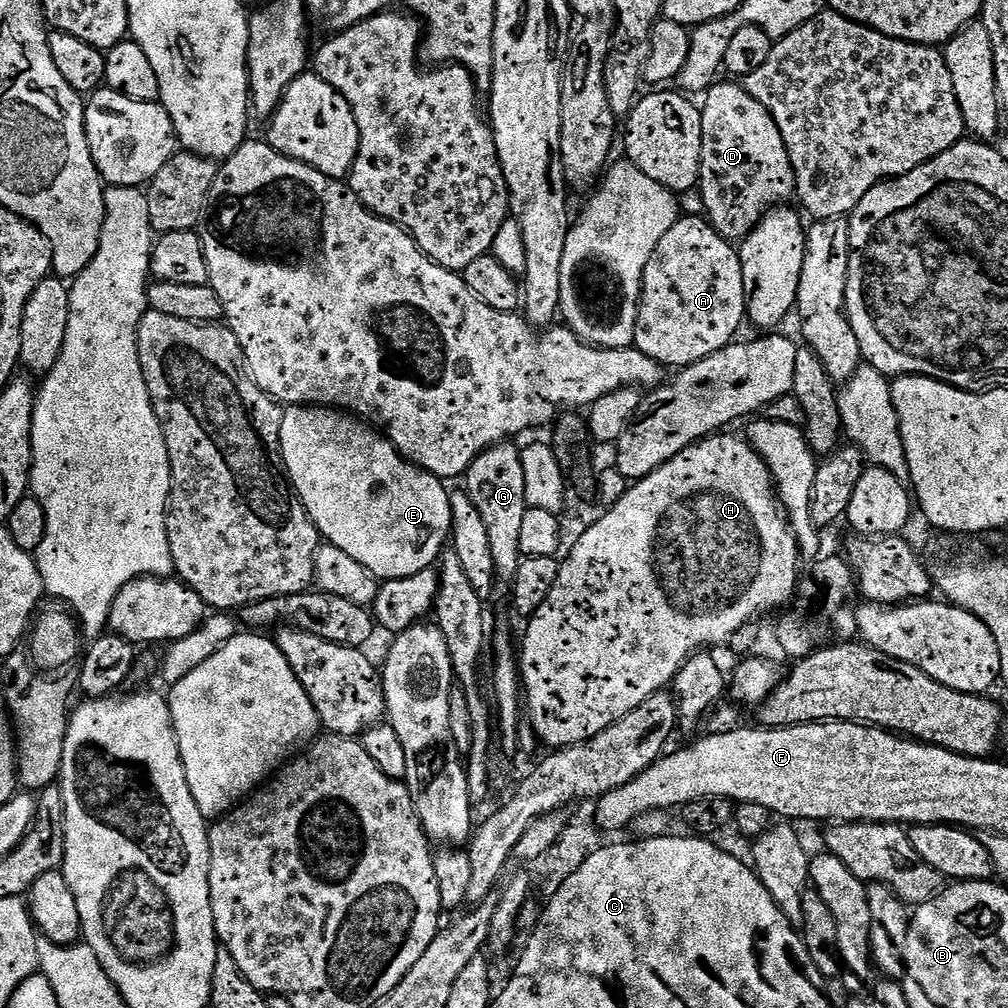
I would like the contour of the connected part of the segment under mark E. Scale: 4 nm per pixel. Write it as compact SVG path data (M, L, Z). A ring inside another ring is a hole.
M288 406L284 408L284 417L282 418L282 434L280 435L280 452L284 456L284 466L288 474L288 479L292 481L293 489L304 508L310 514L314 526L320 531L321 537L327 543L338 546L338 550L346 550L354 562L366 566L377 581L397 580L398 578L410 578L410 574L418 574L422 570L433 567L439 561L446 545L450 540L452 530L452 511L448 501L450 492L445 481L440 477L425 472L416 464L411 464L405 460L396 447L391 444L377 429L369 426L365 421L335 408L322 408L319 406Z

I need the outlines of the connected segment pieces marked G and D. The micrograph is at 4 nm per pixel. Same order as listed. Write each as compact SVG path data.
M501 442L478 454L462 477L463 487L470 502L478 509L486 526L486 538L490 538L490 554L494 554L494 566L501 581L510 582L521 562L518 537L522 517L529 508L526 502L526 478L522 474L522 448L516 442Z
M713 83L702 96L698 191L708 223L730 242L740 242L760 225L760 219L770 208L795 197L796 175L790 154L782 142L782 134L766 106L750 95L743 83L720 83Z

